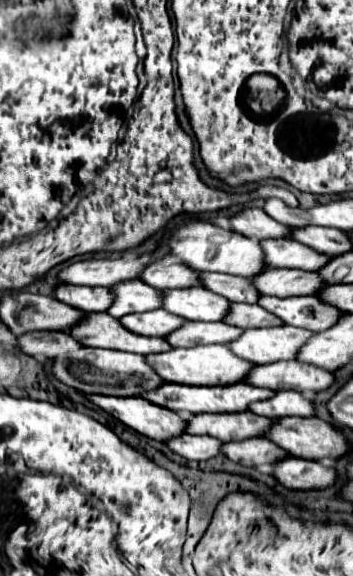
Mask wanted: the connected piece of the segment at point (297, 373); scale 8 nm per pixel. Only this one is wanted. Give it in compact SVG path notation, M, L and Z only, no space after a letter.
M277 361L269 365L257 365L245 383L273 391L291 389L309 395L329 389L335 383L335 373L315 365L299 365L299 361Z

